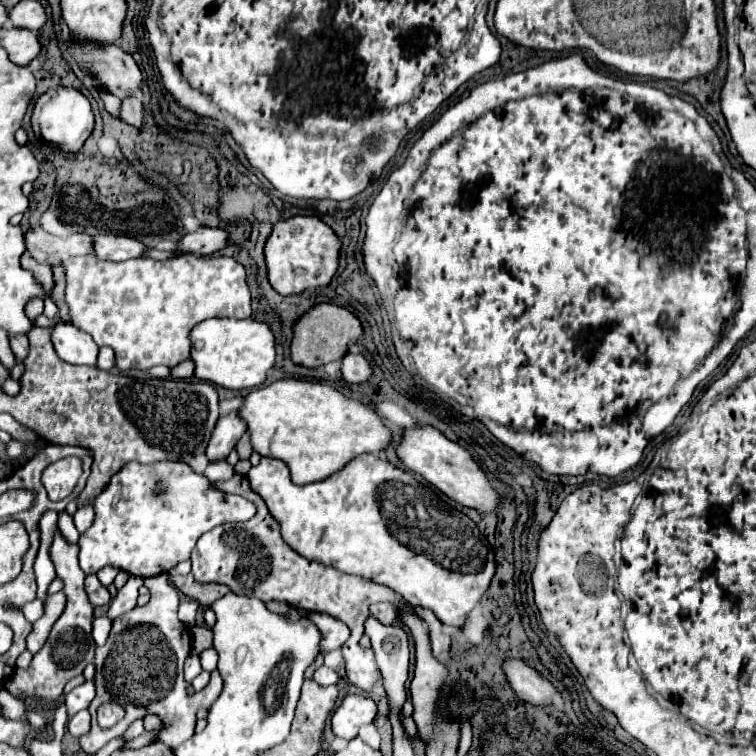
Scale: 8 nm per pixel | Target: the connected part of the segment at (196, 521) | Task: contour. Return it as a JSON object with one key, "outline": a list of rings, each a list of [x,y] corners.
{"outline":[[[160,461],[152,465],[128,463],[94,501],[94,523],[80,535],[80,569],[90,575],[112,565],[138,577],[168,573],[190,553],[202,533],[222,525],[254,517],[256,507],[240,495],[216,491],[212,483],[194,473],[186,463]]]}

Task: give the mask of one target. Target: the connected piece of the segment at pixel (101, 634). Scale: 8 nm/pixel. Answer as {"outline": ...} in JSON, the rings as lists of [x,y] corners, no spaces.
{"outline":[[[102,615],[102,617],[96,617],[94,619],[94,629],[92,629],[92,637],[96,641],[96,645],[104,645],[106,639],[108,639],[108,633],[110,633],[110,617],[108,615]]]}

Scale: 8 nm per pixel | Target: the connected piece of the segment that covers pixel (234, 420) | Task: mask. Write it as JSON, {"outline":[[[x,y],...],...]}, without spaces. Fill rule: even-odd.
{"outline":[[[228,413],[220,417],[212,433],[212,439],[206,447],[208,461],[226,459],[234,449],[234,445],[238,443],[238,439],[244,435],[244,431],[246,431],[246,423],[238,417],[238,413]]]}

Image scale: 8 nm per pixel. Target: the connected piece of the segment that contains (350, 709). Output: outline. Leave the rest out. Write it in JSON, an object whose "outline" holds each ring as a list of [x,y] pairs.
{"outline":[[[346,695],[332,715],[332,733],[340,739],[354,739],[362,725],[376,717],[376,703],[364,695]]]}

